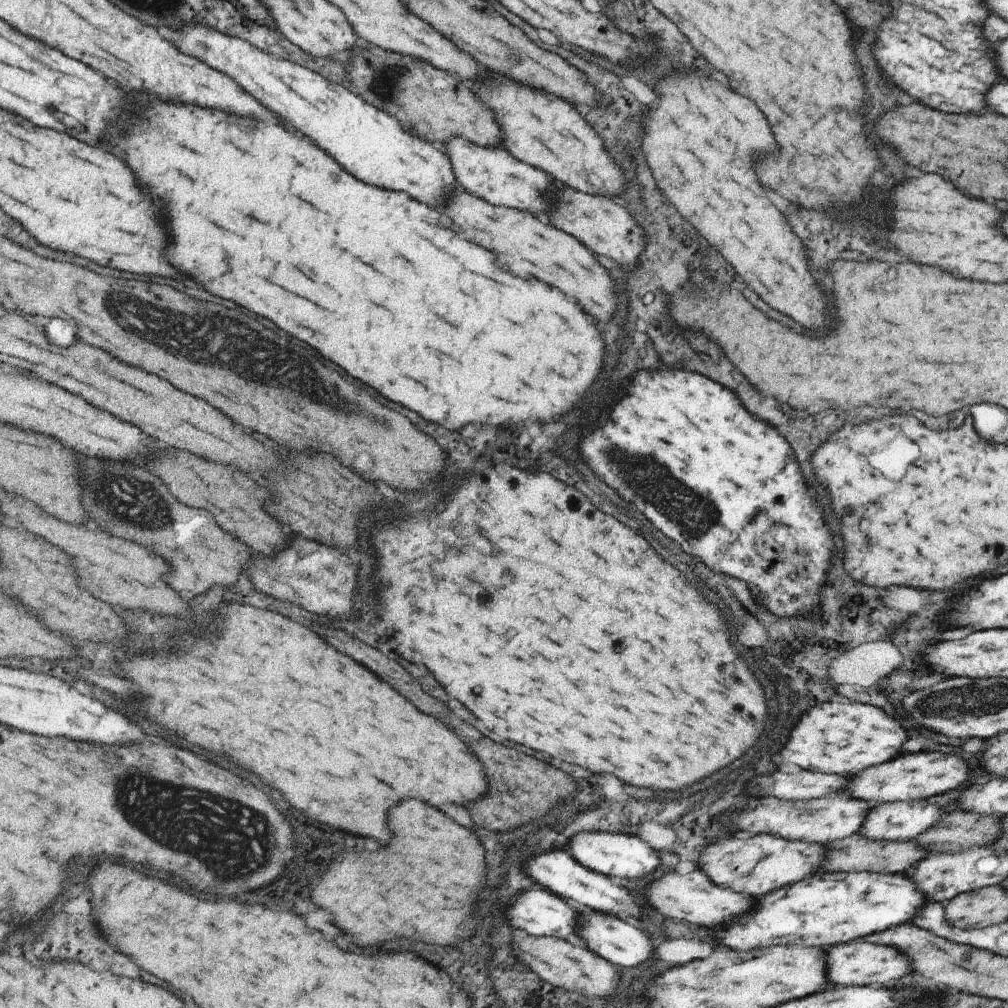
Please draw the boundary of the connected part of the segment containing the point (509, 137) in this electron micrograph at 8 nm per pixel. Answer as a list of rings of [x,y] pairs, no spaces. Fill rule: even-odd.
[[[489,78],[487,82],[475,82],[473,88],[475,88],[478,99],[494,113],[495,120],[499,124],[503,124],[501,126],[503,132],[501,146],[510,152],[511,156],[548,173],[557,184],[563,187],[571,187],[576,191],[592,195],[605,195],[610,199],[621,191],[623,188],[621,170],[605,154],[607,148],[601,146],[599,136],[587,126],[586,122],[583,122],[581,115],[577,114],[577,111],[567,101],[555,98],[551,94],[545,94],[543,90],[535,90],[535,88],[527,88],[523,84],[517,84],[515,80],[501,82],[497,78]]]

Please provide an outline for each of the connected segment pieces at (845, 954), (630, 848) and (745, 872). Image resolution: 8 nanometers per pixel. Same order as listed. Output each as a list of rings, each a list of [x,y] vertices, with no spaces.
[[[853,940],[827,947],[823,949],[823,952],[825,952],[827,960],[827,964],[825,964],[826,980],[834,985],[885,987],[904,974],[911,973],[908,960],[905,960],[902,953],[888,946]]]
[[[579,832],[579,836],[571,836],[568,843],[564,845],[563,850],[570,854],[570,857],[583,868],[605,876],[617,876],[621,880],[635,880],[639,876],[647,876],[660,864],[659,858],[661,852],[652,849],[645,841],[639,840],[636,836],[626,835],[623,833],[608,832]]]
[[[731,833],[726,838],[717,838],[701,850],[696,866],[713,884],[719,884],[718,887],[755,898],[814,875],[820,870],[820,862],[824,862],[825,853],[824,846],[817,843],[788,841],[770,834],[741,839]]]

